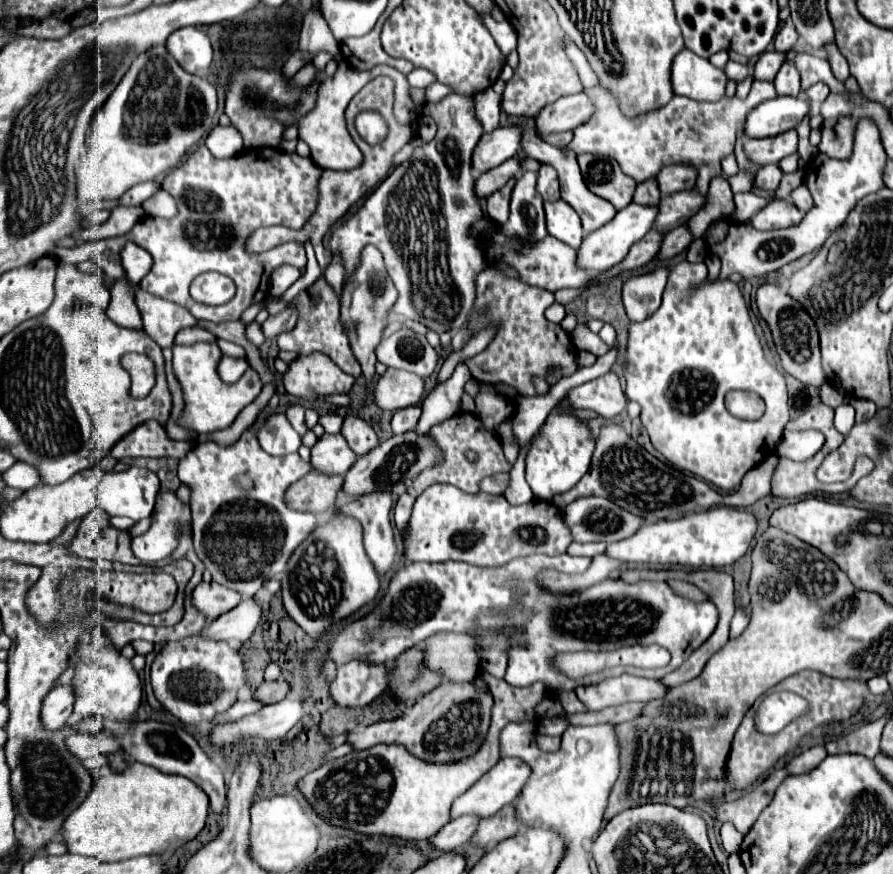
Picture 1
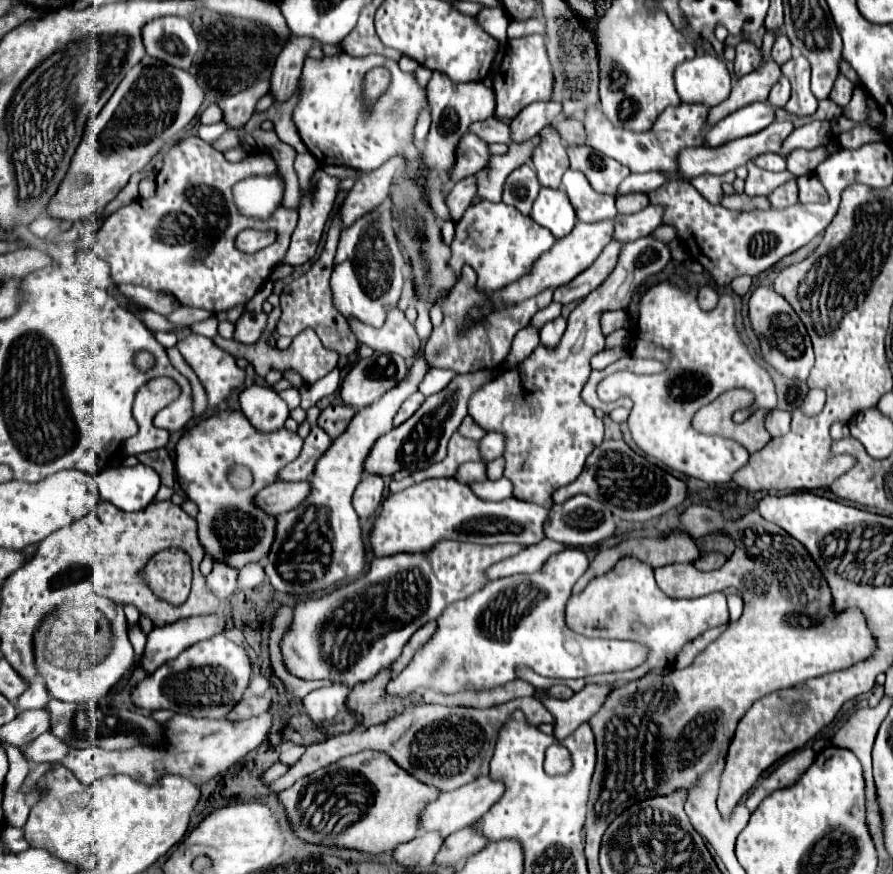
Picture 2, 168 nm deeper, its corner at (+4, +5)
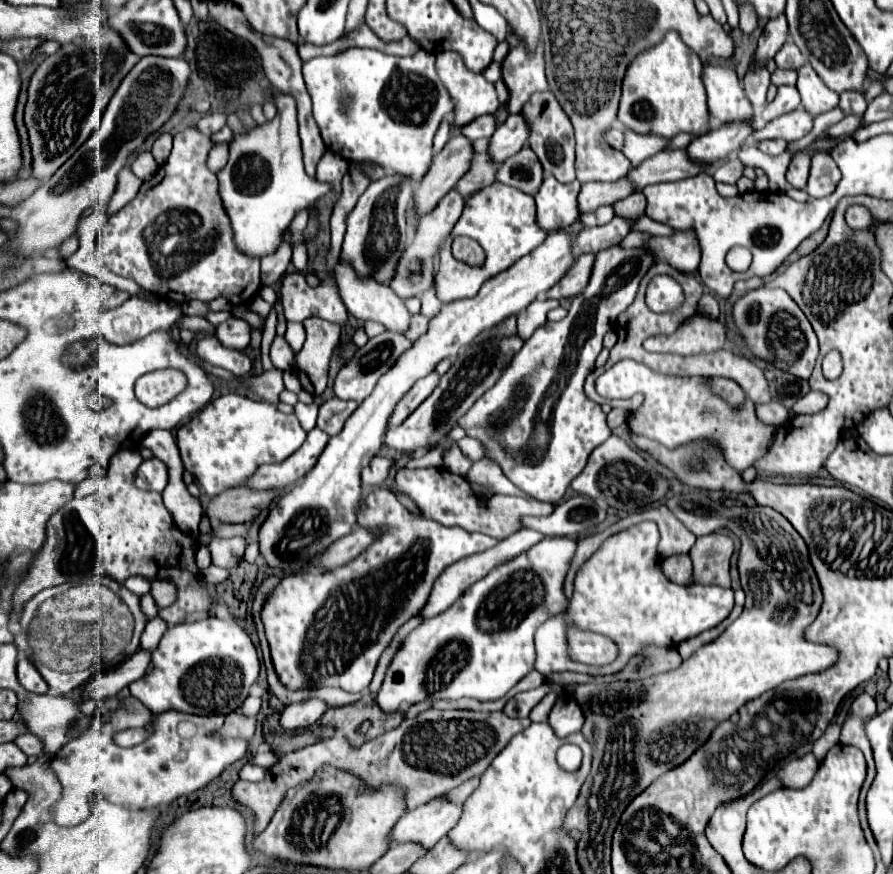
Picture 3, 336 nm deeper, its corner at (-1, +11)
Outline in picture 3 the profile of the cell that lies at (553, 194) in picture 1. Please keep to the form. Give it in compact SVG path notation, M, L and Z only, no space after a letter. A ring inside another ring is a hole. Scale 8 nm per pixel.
M552 91L534 93L528 101L528 105L524 105L522 113L524 113L524 117L528 117L528 123L532 125L530 147L538 155L538 159L544 167L544 173L556 177L560 183L572 183L572 179L576 179L574 177L574 133L572 133L568 115L560 107L560 103L552 95Z

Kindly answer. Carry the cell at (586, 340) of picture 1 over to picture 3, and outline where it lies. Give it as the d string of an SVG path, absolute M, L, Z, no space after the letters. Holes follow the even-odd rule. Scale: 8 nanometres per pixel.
M614 245L606 251L600 251L596 255L596 265L588 289L572 299L568 315L558 323L548 321L536 329L534 337L530 337L520 353L516 353L512 365L508 365L500 381L496 381L496 385L488 389L488 393L484 393L484 397L480 397L480 401L476 401L476 405L472 405L472 409L458 421L458 425L466 429L468 437L482 441L488 451L486 457L498 461L504 475L530 497L556 505L556 501L564 497L570 481L578 477L586 467L586 461L594 447L612 435L606 413L598 403L590 401L584 395L584 381L594 369L596 357L602 351L602 339L606 331L612 327L616 317L634 301L638 283L652 265L656 265L656 257L644 247L626 249L622 245Z

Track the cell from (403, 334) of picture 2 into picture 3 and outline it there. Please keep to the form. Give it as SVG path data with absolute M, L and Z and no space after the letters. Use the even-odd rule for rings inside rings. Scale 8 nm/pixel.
M338 263L334 273L336 273L336 283L340 287L342 301L352 317L356 317L360 321L382 323L386 327L386 331L400 333L400 335L404 335L408 331L410 311L406 309L404 301L388 285L376 285L376 281L360 281L360 277L356 277L356 273L352 273L352 269L348 269L348 265L344 265L344 263Z

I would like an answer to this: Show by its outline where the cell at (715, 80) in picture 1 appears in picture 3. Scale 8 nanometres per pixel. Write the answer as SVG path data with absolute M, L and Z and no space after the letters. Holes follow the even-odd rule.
M708 63L702 69L702 83L708 95L712 129L740 117L752 117L752 105L746 99L734 67L730 67L728 63Z

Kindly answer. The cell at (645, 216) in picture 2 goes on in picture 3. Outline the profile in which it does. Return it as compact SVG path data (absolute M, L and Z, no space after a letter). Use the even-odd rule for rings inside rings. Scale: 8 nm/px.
M614 217L608 225L602 227L592 227L592 229L582 229L580 237L576 237L576 253L598 253L604 251L612 245L618 245L630 231L636 219L624 219L624 217Z

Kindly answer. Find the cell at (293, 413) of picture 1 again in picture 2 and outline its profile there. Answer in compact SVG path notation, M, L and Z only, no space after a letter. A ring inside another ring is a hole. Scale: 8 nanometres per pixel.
M289 387L289 389L281 391L279 395L281 395L281 399L283 399L283 401L289 405L289 409L299 407L299 391L297 391L295 387Z

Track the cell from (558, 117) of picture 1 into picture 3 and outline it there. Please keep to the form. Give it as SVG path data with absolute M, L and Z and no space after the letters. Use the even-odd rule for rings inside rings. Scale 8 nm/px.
M522 113L508 115L508 119L490 137L490 149L488 149L490 155L496 161L506 161L528 143L528 133L530 133L530 123Z

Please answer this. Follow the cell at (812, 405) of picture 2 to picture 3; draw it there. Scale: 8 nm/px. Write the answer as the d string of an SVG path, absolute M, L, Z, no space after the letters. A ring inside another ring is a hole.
M810 391L808 395L804 395L794 407L792 407L792 415L800 415L800 413L816 413L820 409L824 409L824 405L828 403L828 395L822 391Z

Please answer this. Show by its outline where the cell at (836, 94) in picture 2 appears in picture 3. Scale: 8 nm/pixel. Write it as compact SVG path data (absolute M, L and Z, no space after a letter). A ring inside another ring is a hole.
M844 91L840 93L840 109L846 113L846 115L862 115L866 111L866 101L862 97L860 91Z

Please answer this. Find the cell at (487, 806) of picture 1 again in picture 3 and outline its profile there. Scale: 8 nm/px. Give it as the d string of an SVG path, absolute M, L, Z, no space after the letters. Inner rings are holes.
M432 799L412 811L408 811L392 831L394 843L416 841L432 849L448 831L460 821L462 803L450 799Z

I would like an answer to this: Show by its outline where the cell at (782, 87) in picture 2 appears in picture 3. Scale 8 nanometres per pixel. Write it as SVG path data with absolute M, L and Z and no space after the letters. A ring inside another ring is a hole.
M782 85L782 87L778 87L776 99L770 105L766 105L766 109L762 111L762 119L770 121L770 119L774 119L778 115L784 115L784 113L790 113L798 107L800 107L798 89L794 85Z

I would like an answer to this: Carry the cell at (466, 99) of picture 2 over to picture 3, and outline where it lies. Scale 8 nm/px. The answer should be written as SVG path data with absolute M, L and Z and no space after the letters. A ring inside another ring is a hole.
M444 51L444 53L438 53L436 55L436 73L440 77L440 81L444 83L446 91L450 93L452 101L454 101L454 121L452 125L454 127L464 127L466 123L470 123L472 119L480 117L480 115L488 115L488 113L496 113L496 109L500 107L500 101L498 101L498 95L496 95L496 89L492 83L488 83L482 73L472 73L468 69L464 69L464 63L460 61L460 55L458 53L452 53L452 51Z

